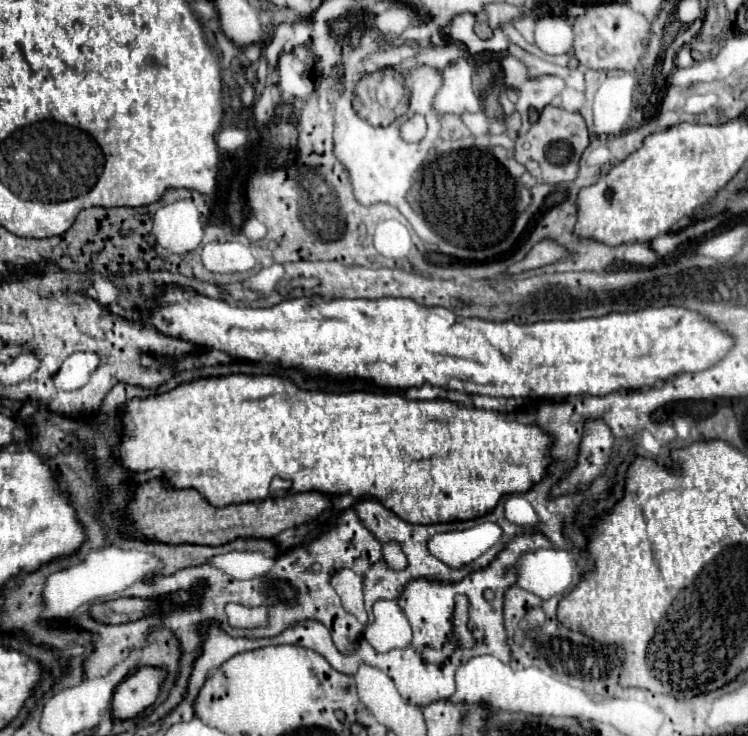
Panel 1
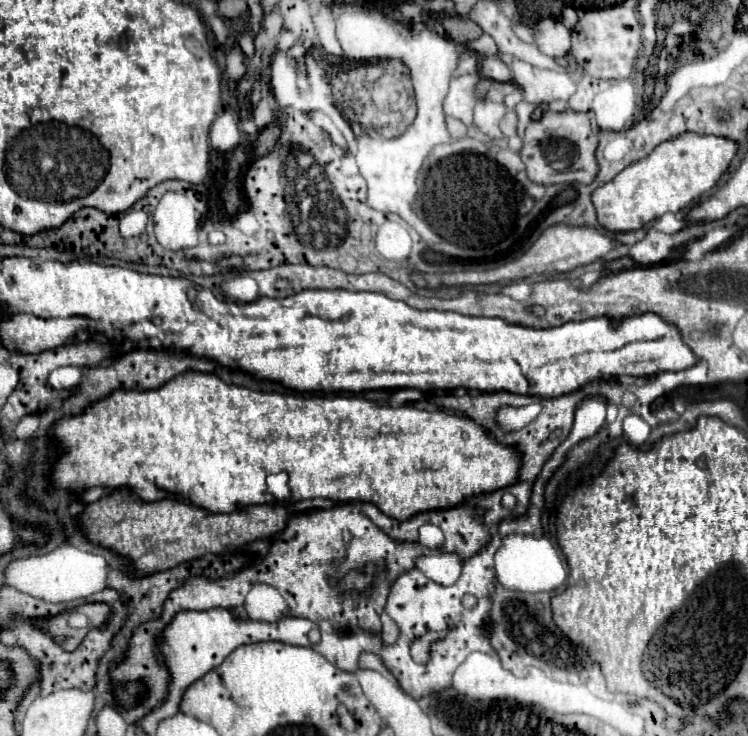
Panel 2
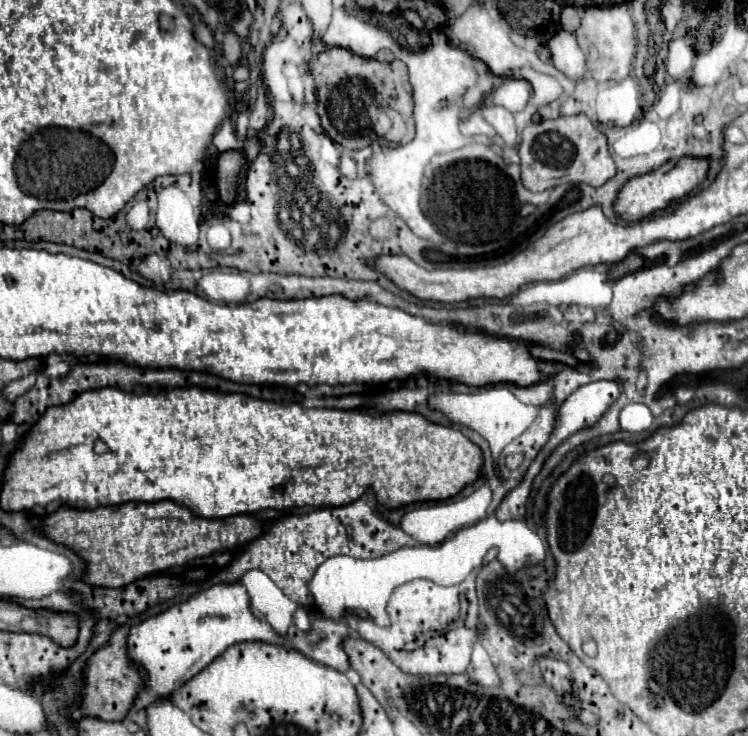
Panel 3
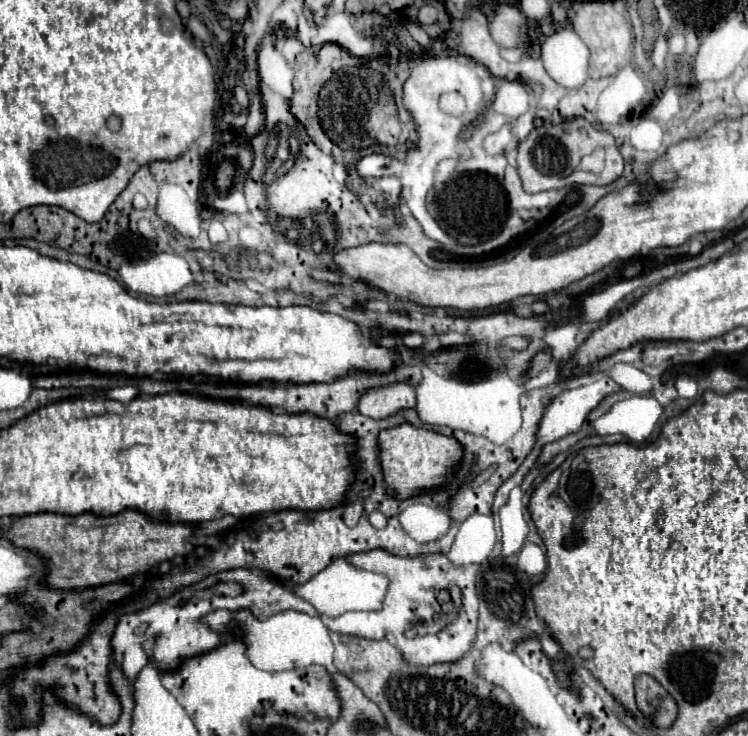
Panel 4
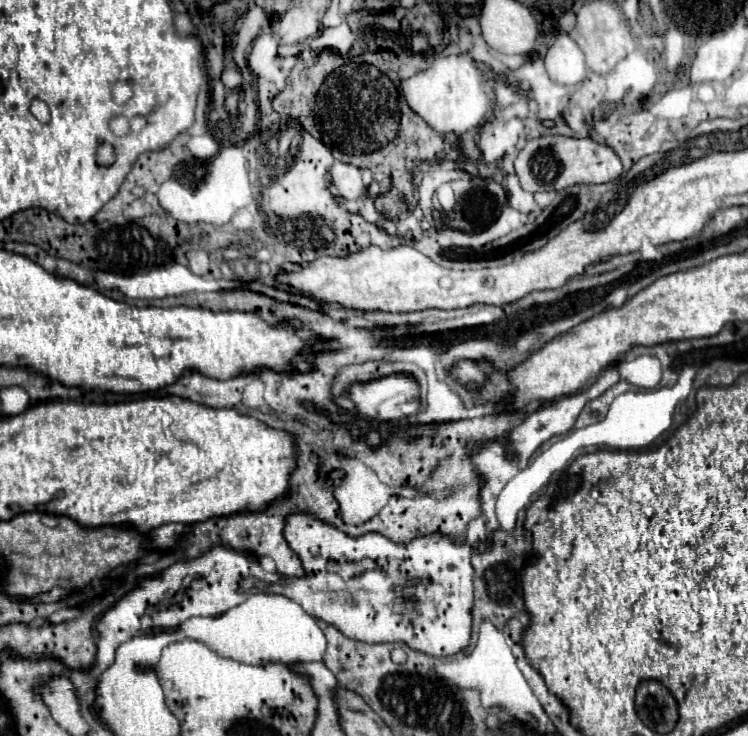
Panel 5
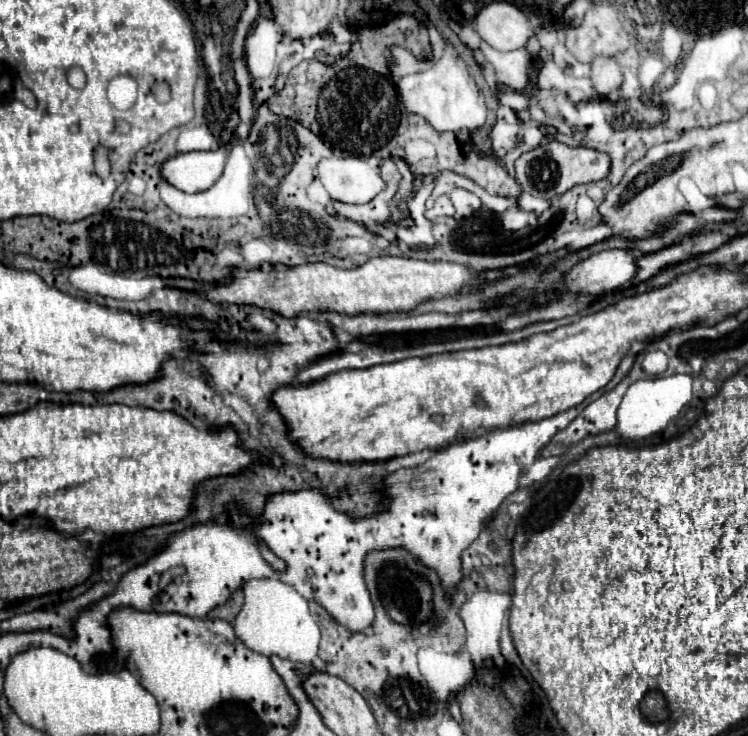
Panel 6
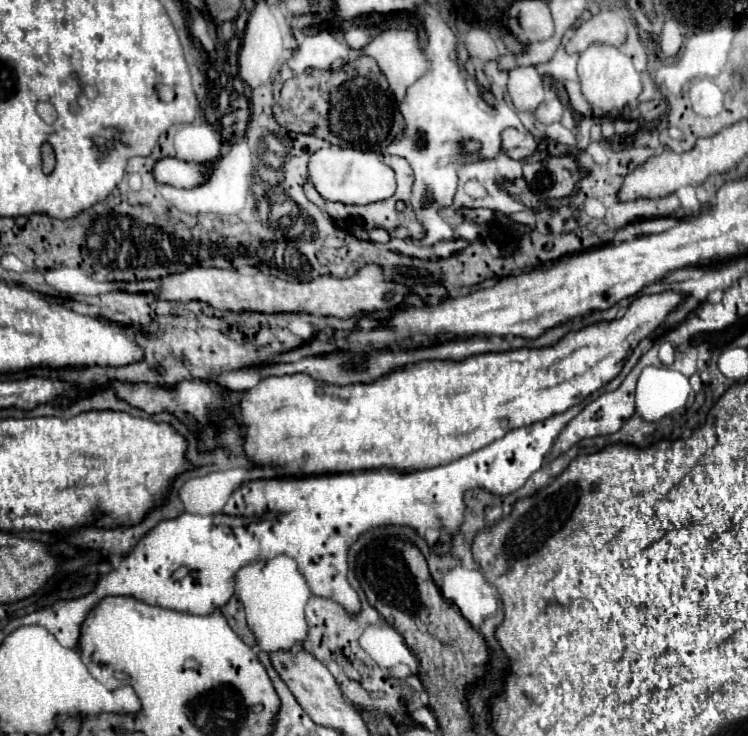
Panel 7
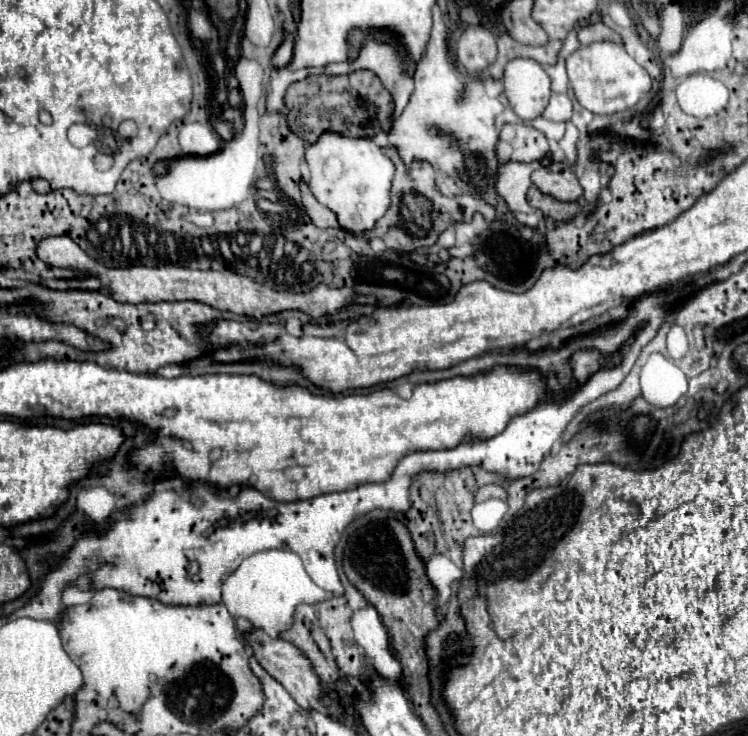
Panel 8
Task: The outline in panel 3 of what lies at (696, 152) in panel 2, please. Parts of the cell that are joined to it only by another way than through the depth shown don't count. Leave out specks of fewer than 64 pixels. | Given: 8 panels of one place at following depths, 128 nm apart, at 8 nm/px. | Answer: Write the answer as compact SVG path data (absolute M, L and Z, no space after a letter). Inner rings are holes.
M682 158L678 162L668 162L660 166L656 172L630 178L626 186L620 190L620 198L616 200L614 208L616 212L620 212L624 220L640 220L652 212L664 210L672 200L690 194L702 182L702 178L706 176L706 170L708 170L708 160Z

